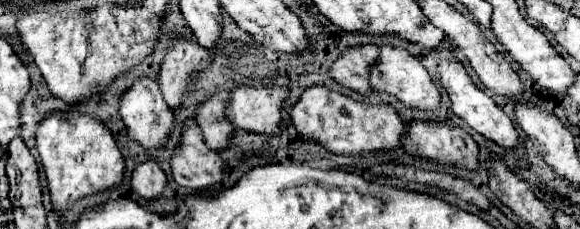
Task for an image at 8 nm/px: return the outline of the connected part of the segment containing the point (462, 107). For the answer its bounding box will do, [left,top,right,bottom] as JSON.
[437,61,519,147]

